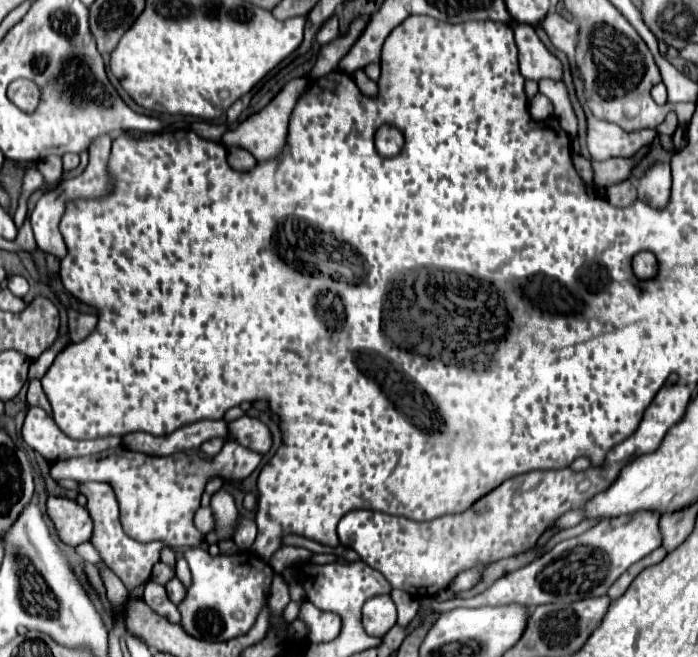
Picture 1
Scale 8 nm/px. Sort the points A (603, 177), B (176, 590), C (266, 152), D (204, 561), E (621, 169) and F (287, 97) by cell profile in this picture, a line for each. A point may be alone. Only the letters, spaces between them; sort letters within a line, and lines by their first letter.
A E
B
C F
D

